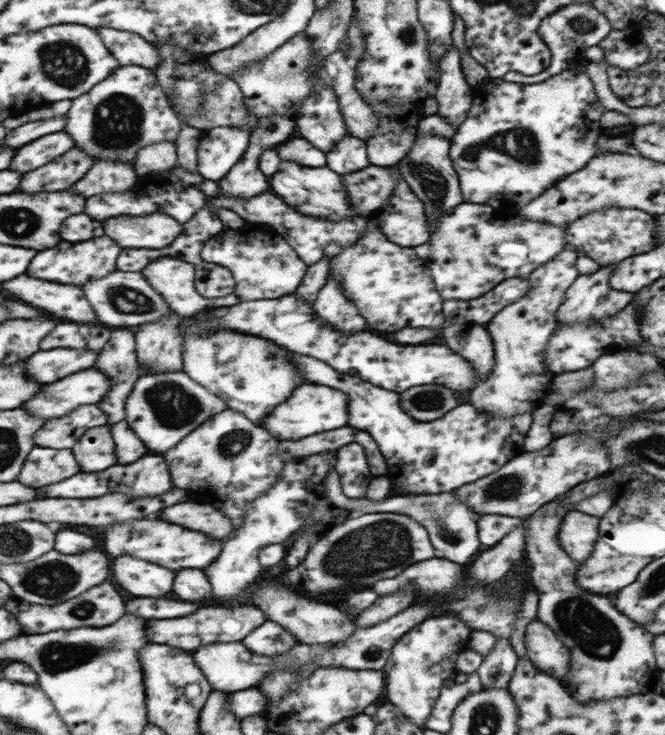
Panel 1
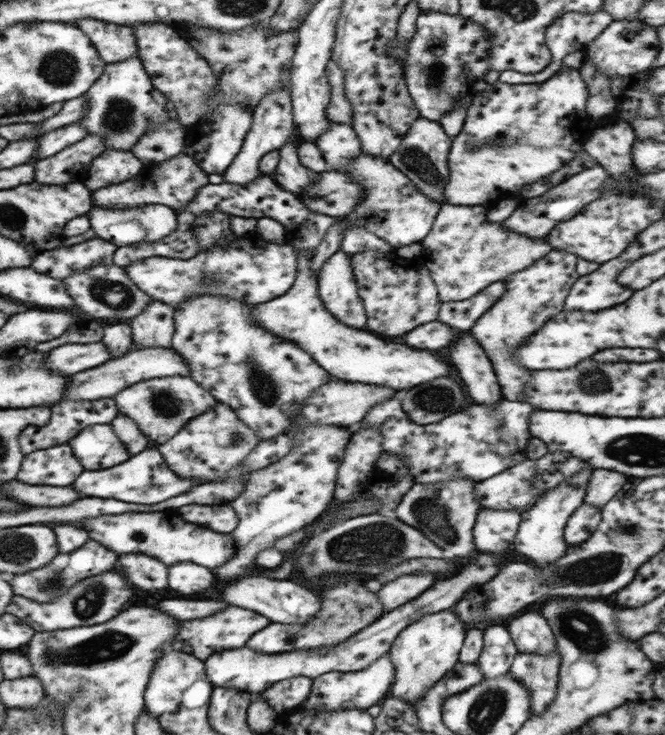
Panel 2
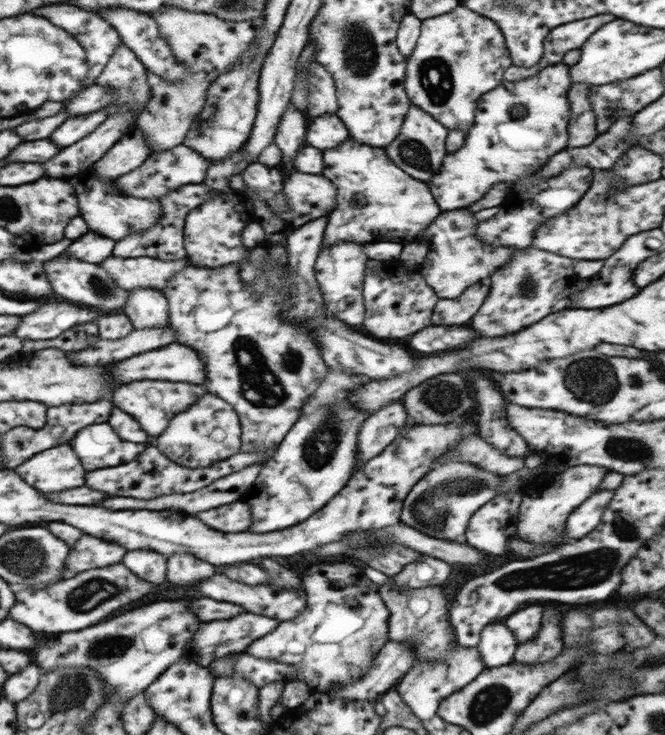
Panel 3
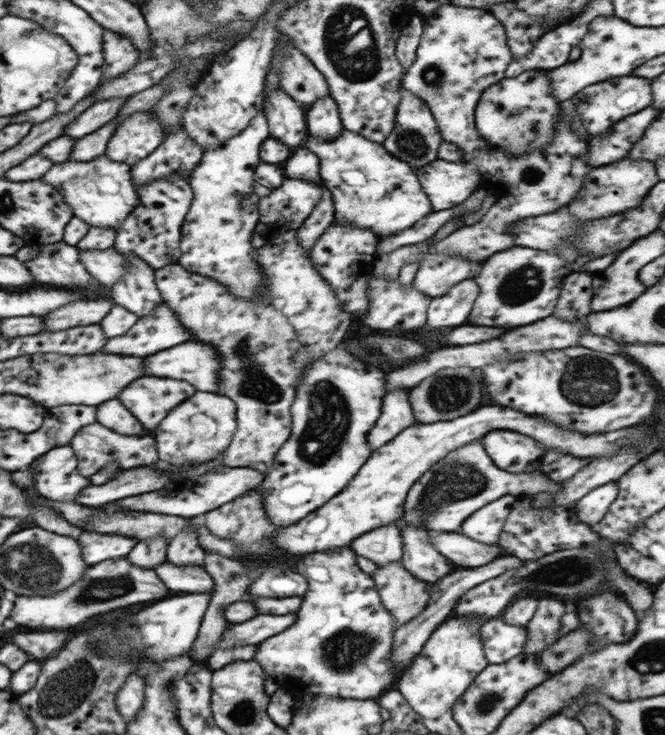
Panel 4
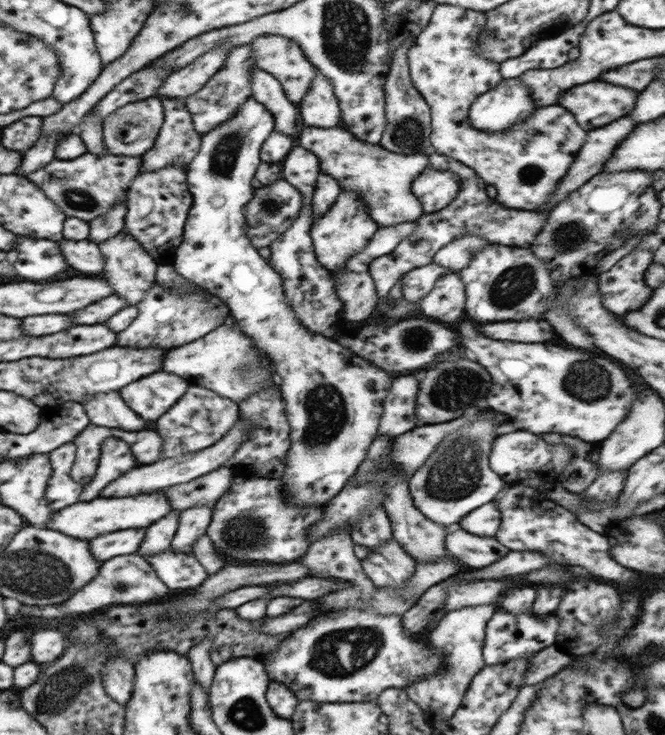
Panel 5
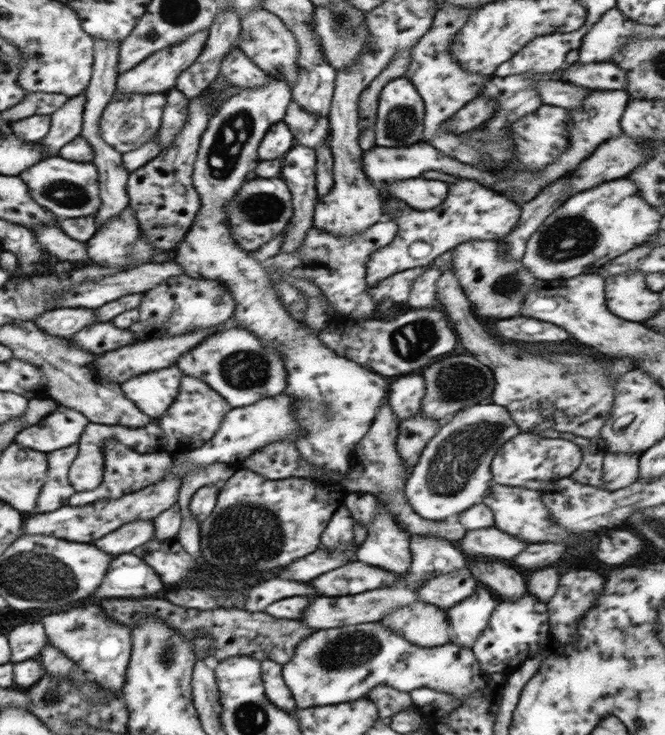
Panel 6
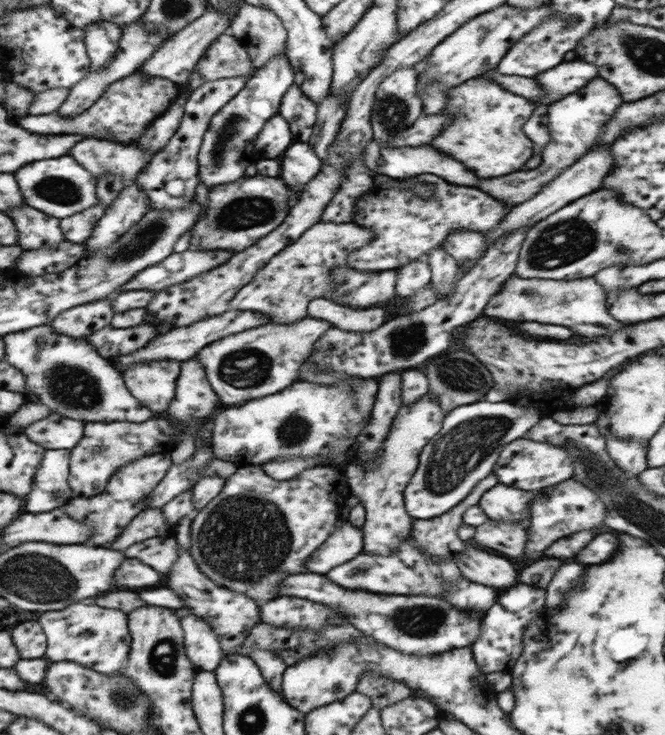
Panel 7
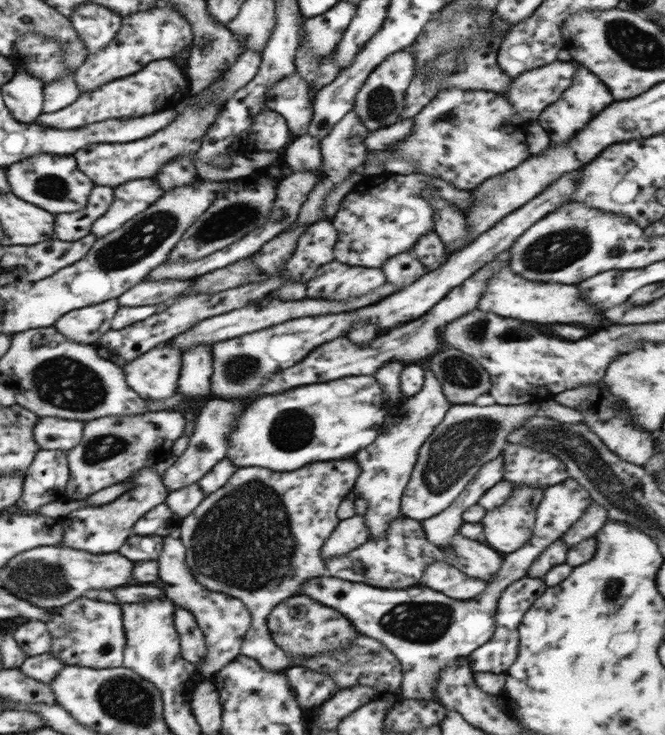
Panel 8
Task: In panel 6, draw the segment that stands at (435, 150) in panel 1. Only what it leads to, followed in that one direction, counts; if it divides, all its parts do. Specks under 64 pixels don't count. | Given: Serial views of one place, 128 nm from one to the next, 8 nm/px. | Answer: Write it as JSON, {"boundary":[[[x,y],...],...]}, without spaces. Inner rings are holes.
{"boundary":[[[404,76],[390,80],[381,89],[376,113],[375,141],[377,146],[386,148],[408,148],[423,140],[425,104],[417,89]]]}

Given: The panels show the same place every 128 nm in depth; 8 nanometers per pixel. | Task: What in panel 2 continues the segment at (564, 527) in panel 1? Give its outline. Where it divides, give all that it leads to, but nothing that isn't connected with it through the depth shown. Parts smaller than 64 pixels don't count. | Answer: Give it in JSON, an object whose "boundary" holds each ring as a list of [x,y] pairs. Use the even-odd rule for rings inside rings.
{"boundary":[[[582,504],[567,521],[564,540],[570,548],[581,546],[590,538],[602,521],[601,509]]]}

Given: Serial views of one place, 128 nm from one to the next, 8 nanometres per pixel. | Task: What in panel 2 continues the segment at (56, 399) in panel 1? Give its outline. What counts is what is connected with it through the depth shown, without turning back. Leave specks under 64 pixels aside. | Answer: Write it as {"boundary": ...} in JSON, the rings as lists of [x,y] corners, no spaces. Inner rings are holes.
{"boundary":[[[148,348],[148,350],[136,350],[130,352],[130,356],[122,356],[122,360],[108,360],[102,366],[96,366],[92,370],[78,372],[72,376],[66,394],[62,394],[62,402],[66,400],[102,400],[116,396],[122,388],[136,384],[140,380],[148,378],[162,378],[162,376],[185,376],[188,377],[188,366],[184,360],[174,352],[166,348]]]}

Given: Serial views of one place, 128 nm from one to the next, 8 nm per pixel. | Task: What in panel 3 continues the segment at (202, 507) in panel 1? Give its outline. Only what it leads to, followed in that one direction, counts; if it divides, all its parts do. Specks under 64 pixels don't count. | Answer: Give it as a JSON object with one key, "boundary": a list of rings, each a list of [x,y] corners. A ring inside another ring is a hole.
{"boundary":[[[243,499],[193,515],[209,528],[232,534],[249,532],[251,513]]]}

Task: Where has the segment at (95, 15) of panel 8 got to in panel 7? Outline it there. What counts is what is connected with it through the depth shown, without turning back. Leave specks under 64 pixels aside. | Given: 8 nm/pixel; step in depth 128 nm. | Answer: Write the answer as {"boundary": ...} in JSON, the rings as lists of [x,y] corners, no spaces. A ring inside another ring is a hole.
{"boundary":[[[95,22],[84,29],[84,32],[92,71],[100,72],[102,68],[110,65],[119,52],[122,30],[113,22]]]}

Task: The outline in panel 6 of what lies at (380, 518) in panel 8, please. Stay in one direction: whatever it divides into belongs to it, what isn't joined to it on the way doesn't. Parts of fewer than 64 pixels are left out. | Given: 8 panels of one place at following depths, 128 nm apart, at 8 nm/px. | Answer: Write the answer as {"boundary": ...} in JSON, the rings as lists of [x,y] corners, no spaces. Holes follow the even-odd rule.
{"boundary":[[[420,411],[399,422],[396,450],[404,459],[404,465],[408,467],[408,474],[406,475],[410,476],[412,468],[420,458],[420,453],[436,434],[438,425],[440,424],[437,420],[422,416]],[[378,498],[377,506],[374,523],[368,528],[366,540],[357,548],[354,558],[367,566],[405,574],[413,560],[410,536],[400,528]]]}

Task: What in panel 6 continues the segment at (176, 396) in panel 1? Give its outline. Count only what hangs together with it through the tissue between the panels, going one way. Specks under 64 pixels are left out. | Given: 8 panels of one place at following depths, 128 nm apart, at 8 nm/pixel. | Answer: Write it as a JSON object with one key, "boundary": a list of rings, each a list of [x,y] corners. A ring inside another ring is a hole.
{"boundary":[[[166,368],[162,372],[150,372],[146,376],[138,376],[138,380],[130,380],[130,384],[122,384],[126,388],[126,396],[146,412],[146,416],[158,418],[162,416],[170,404],[176,400],[180,390],[182,372],[174,368]]]}

